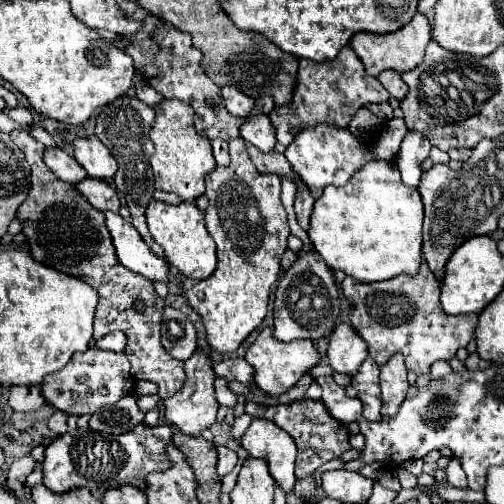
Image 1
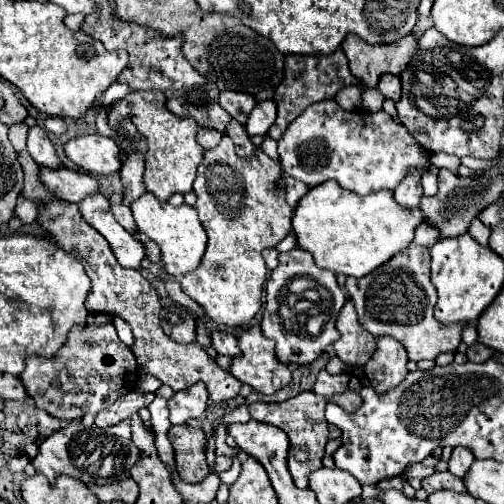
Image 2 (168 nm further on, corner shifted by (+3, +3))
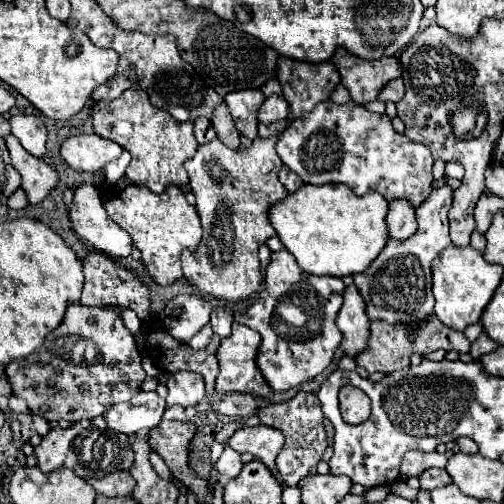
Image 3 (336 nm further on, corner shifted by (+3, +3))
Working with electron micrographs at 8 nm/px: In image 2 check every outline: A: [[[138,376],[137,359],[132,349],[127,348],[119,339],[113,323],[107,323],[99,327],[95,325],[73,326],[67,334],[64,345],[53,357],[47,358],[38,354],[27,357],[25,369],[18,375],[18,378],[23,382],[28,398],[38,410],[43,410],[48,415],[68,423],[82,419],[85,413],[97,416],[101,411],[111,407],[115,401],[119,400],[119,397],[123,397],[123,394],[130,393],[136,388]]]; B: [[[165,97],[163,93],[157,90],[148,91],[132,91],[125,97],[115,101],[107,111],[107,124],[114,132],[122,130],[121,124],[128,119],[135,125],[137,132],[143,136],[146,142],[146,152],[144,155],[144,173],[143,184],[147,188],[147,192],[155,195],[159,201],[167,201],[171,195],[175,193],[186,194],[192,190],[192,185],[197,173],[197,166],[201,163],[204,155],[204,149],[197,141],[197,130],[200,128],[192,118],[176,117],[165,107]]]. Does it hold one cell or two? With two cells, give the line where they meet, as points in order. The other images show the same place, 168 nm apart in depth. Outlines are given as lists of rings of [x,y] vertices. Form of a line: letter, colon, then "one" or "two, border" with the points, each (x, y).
A: one
B: one

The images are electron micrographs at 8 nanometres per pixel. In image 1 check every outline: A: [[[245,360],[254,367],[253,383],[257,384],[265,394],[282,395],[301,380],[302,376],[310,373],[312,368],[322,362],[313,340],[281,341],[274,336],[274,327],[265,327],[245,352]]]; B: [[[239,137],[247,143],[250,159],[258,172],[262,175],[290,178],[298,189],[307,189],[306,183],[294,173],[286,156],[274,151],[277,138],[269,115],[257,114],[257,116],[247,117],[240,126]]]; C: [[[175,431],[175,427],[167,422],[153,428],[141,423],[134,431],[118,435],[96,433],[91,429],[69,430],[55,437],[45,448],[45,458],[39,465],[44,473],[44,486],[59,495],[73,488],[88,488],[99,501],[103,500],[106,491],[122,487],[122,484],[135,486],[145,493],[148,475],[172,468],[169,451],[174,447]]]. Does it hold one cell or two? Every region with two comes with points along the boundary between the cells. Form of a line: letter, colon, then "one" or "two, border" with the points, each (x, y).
A: one
B: two, border (247, 143), (252, 143), (263, 152), (273, 151)
C: one

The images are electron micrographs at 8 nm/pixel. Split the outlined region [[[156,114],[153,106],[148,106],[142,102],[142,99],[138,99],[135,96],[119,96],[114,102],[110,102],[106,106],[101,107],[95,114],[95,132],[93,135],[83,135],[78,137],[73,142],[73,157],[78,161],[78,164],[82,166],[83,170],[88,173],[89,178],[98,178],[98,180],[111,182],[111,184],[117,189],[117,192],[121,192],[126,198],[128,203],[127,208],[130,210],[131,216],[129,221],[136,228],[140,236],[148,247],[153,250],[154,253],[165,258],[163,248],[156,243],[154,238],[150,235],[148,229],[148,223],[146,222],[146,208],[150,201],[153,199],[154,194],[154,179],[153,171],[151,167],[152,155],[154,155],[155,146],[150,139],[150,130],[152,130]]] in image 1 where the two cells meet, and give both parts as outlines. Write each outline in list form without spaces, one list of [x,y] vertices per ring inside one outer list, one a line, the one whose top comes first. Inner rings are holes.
[[[128,95],[119,96],[114,102],[110,102],[96,112],[94,134],[106,148],[109,148],[110,154],[118,164],[111,184],[117,189],[117,192],[121,192],[126,198],[127,208],[131,214],[130,223],[136,228],[148,247],[157,255],[165,258],[163,248],[150,235],[145,216],[146,208],[152,201],[155,190],[151,167],[155,146],[150,139],[150,130],[152,130],[155,118],[154,107],[148,106],[142,102],[142,99]]]
[[[83,135],[73,142],[73,157],[88,173],[89,178],[112,182],[118,164],[100,139],[93,135]]]

